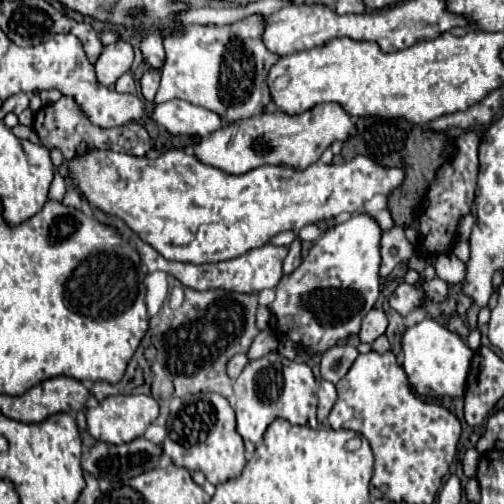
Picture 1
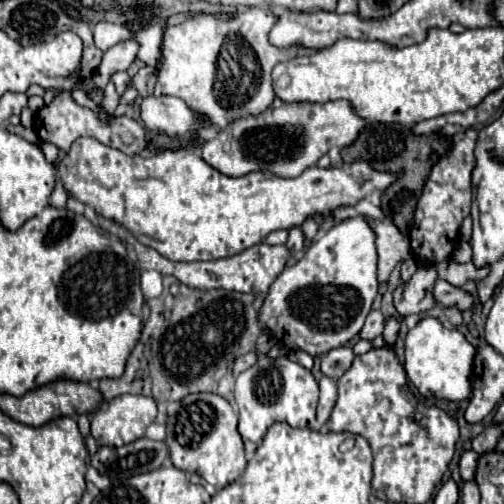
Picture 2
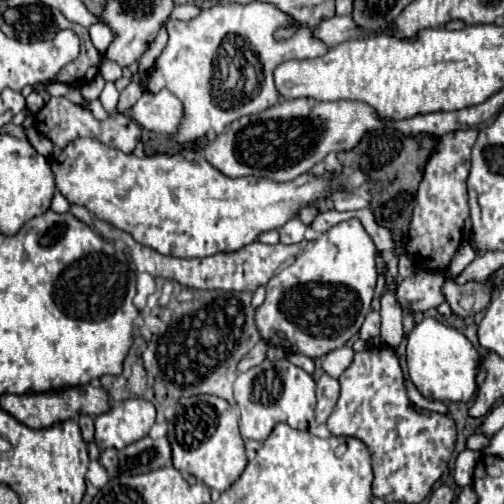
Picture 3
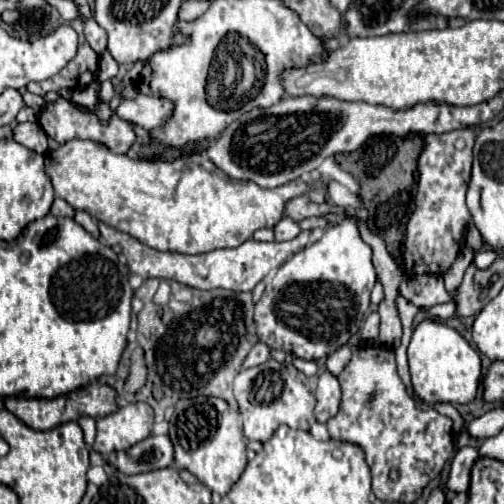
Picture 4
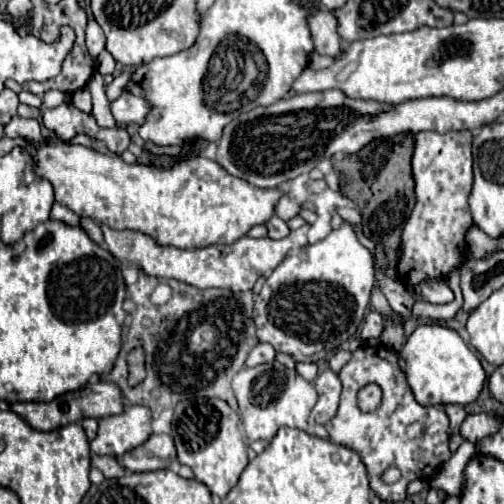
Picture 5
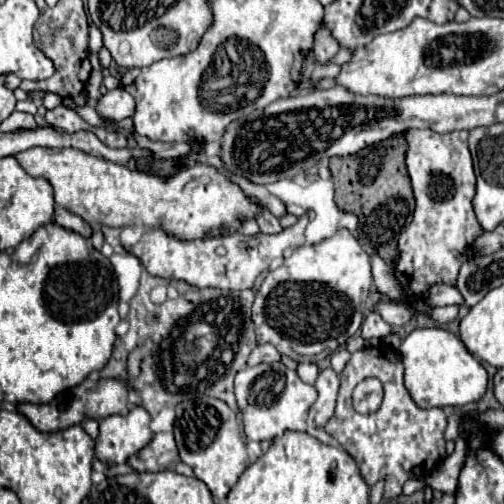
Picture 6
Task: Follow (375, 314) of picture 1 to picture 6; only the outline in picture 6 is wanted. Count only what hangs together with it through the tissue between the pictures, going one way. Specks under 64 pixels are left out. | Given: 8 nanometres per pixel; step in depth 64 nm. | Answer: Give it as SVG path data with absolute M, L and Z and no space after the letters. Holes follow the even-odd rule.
M370 312L362 322L360 334L366 340L370 340L370 338L386 338L388 334L392 334L392 326L386 324L378 312Z

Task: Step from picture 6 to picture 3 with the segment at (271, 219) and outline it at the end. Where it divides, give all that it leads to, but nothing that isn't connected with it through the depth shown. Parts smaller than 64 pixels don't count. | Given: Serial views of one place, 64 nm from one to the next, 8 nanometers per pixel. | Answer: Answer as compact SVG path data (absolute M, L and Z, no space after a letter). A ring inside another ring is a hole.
M292 218L284 226L278 228L282 244L296 244L296 242L300 242L304 238L304 232L306 232L306 226L298 218Z

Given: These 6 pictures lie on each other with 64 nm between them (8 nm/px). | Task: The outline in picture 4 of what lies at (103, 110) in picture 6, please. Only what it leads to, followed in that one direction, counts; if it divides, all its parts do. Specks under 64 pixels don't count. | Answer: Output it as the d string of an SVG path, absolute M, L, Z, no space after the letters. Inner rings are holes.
M138 94L132 100L122 100L116 108L116 116L128 120L130 124L138 124L144 130L160 128L162 122L172 114L172 104L164 98Z

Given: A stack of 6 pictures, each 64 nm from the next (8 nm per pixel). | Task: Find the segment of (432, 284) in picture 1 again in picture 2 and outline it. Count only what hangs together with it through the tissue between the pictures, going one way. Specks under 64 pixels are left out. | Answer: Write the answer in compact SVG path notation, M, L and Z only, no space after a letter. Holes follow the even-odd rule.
M446 280L436 282L434 296L436 296L438 304L442 304L442 306L458 306L460 312L474 308L474 294L464 292L462 288L456 288Z

